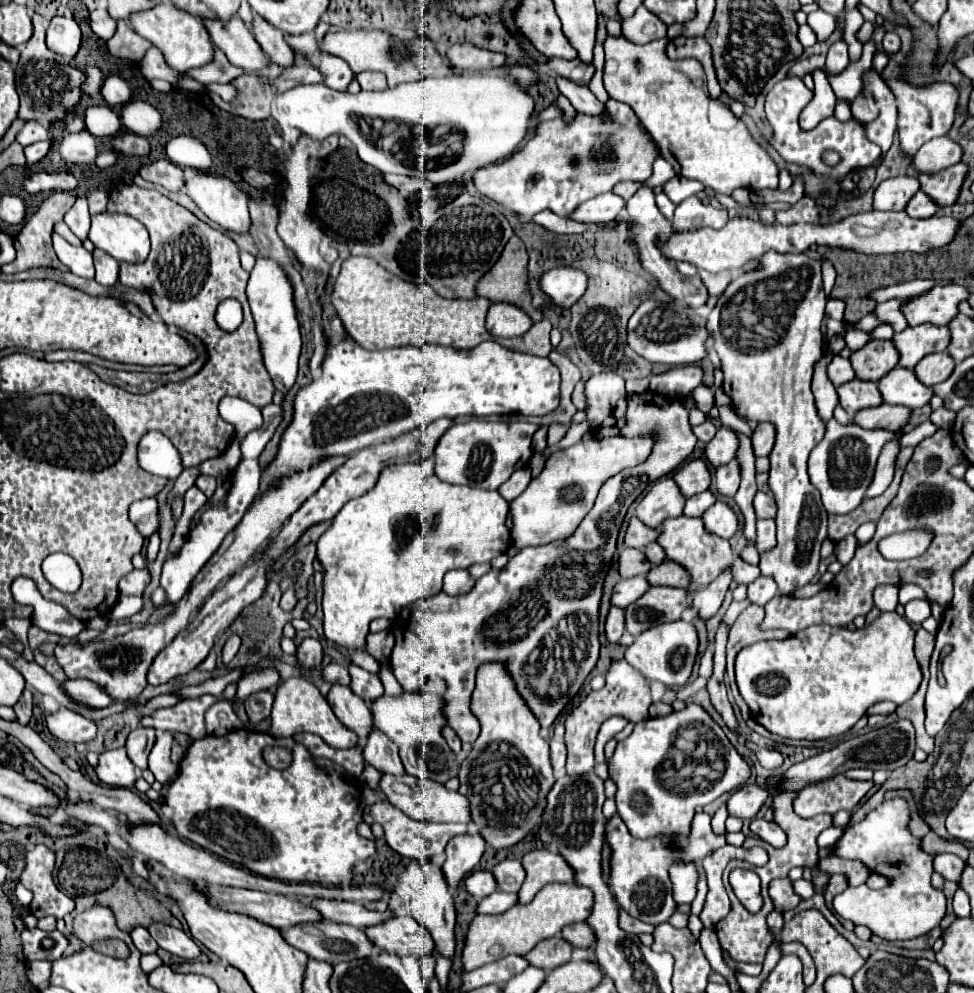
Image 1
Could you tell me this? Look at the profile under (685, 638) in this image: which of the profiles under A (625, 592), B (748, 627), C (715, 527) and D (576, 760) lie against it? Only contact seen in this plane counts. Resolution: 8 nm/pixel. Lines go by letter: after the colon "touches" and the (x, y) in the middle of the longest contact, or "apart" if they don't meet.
A: apart
B: apart
C: apart
D: touches (636, 668)

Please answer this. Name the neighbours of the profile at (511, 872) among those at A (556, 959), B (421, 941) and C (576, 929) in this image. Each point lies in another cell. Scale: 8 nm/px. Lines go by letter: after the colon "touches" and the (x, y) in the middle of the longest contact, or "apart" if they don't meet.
A: apart
B: apart
C: apart

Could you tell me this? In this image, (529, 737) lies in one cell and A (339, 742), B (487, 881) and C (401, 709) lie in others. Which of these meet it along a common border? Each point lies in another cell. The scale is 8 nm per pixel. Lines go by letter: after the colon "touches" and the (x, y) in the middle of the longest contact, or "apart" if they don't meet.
A: apart
B: apart
C: touches (459, 767)

